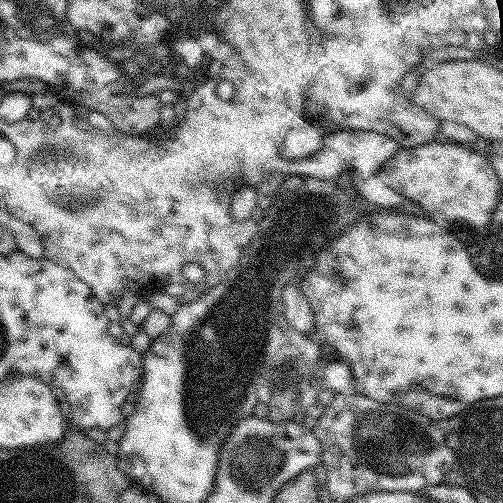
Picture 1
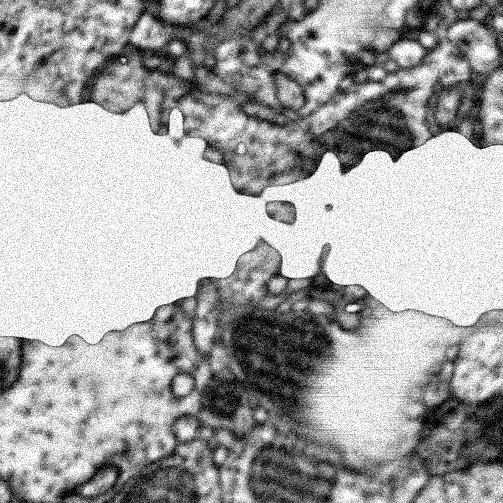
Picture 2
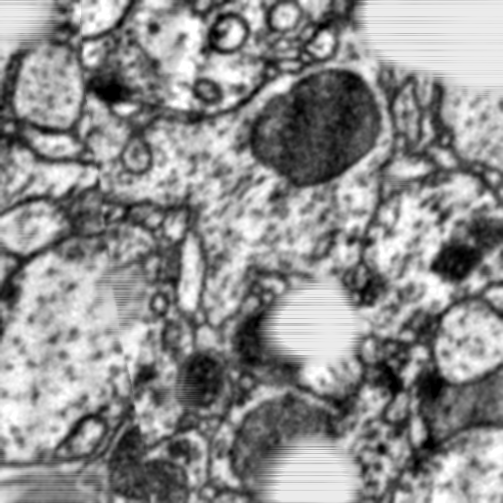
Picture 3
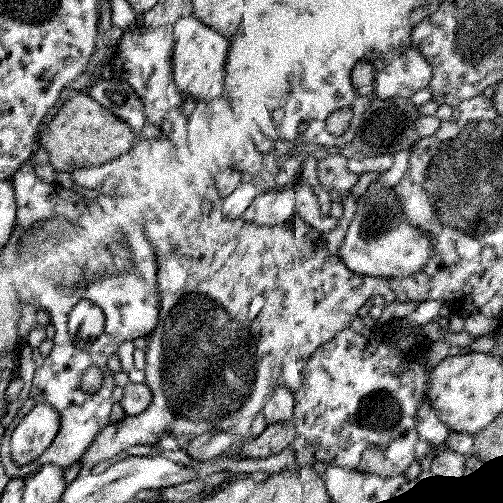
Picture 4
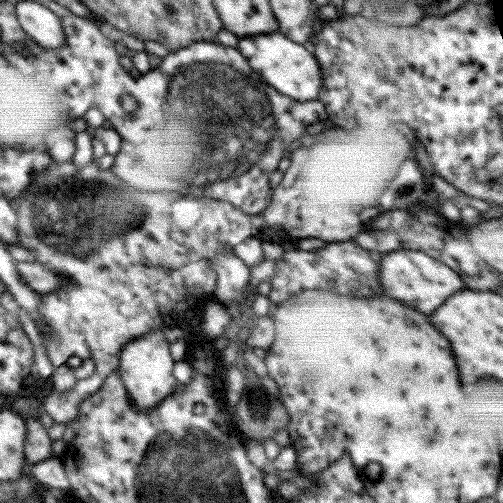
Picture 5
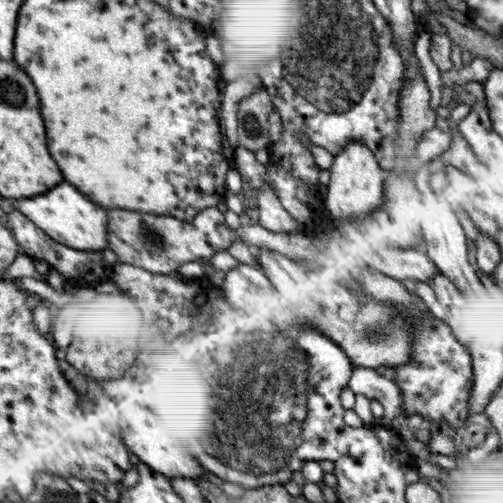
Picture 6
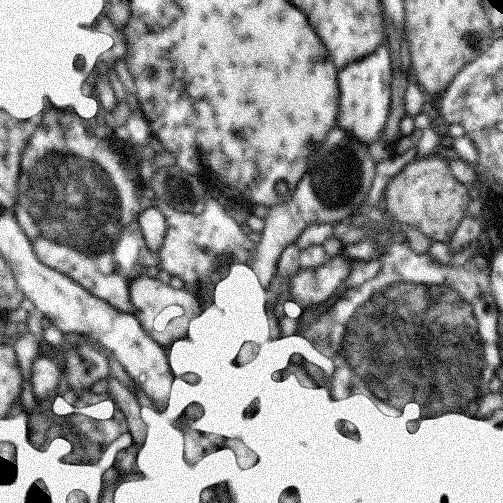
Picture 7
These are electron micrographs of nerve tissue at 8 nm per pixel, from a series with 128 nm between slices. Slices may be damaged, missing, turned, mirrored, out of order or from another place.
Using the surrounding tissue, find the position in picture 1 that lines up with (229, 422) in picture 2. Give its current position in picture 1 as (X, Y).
(292, 385)

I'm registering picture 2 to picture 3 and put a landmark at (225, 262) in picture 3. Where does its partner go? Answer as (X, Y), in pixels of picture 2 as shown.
(251, 274)

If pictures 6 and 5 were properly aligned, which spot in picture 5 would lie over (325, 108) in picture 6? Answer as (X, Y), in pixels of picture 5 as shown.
(182, 420)

